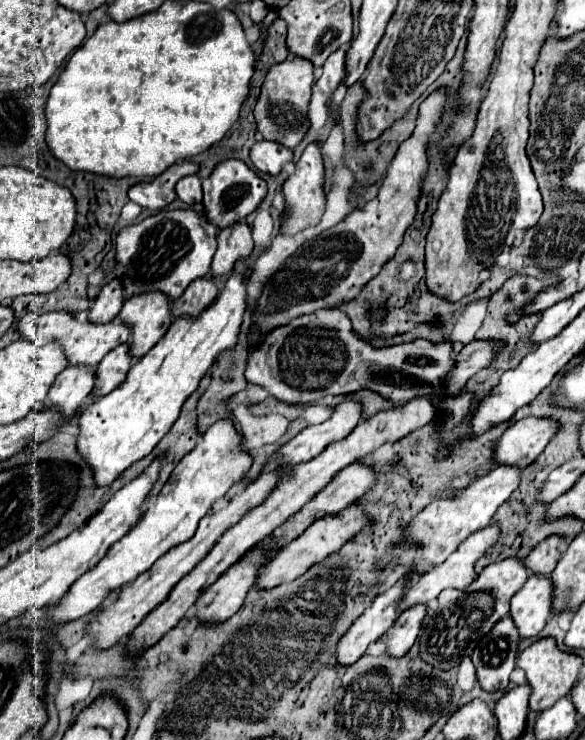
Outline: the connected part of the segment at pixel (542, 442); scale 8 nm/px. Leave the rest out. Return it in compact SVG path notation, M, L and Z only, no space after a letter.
M521 418L499 438L493 458L499 464L527 466L537 460L559 428L561 424L555 418Z

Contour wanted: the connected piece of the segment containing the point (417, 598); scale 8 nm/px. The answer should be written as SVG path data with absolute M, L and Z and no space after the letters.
M489 524L489 528L485 528L485 530L479 530L477 534L471 534L465 542L461 542L461 546L445 562L441 562L441 566L435 566L433 570L429 570L429 574L421 574L421 578L417 578L417 582L409 586L409 590L401 602L401 610L409 608L413 604L419 604L419 602L431 602L445 588L463 590L465 586L469 586L477 576L475 562L485 554L485 550L489 550L489 546L493 546L493 542L497 542L497 526L493 526L493 524Z

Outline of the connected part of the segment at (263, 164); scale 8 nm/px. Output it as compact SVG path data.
M257 142L251 146L251 162L255 170L259 172L269 172L269 174L279 174L283 164L293 162L293 150L277 144L277 142Z

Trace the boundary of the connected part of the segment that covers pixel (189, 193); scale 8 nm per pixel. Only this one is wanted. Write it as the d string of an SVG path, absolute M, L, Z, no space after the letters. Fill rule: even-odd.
M197 174L181 178L179 184L177 184L177 196L187 204L201 202L201 198L203 198L203 194L201 194L201 178Z

